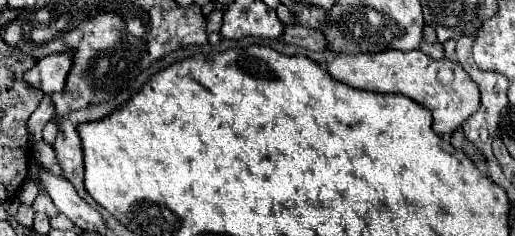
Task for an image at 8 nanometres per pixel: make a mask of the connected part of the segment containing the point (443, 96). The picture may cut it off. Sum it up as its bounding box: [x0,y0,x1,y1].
[326,50,480,136]

